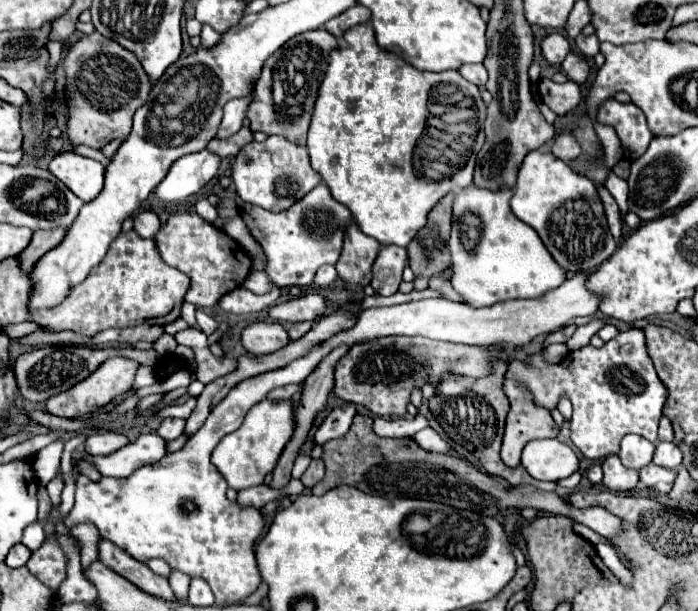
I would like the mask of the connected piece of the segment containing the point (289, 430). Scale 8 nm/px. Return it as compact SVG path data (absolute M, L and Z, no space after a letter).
M264 399L248 411L240 429L226 435L216 445L216 449L212 451L212 463L216 465L220 475L226 479L228 487L232 487L234 491L262 485L266 473L270 473L276 467L278 457L282 455L292 433L294 433L292 401L268 401L268 399Z

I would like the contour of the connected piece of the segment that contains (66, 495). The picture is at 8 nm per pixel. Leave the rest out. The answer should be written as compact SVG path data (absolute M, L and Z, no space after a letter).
M66 477L66 485L64 485L64 491L62 491L62 505L60 505L58 511L52 509L52 513L50 513L52 521L56 521L58 515L68 515L70 513L70 509L74 505L74 483L76 481L72 481L72 477Z

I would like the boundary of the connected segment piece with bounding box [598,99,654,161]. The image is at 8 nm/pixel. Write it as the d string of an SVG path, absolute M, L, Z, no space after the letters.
M608 99L604 107L598 111L598 121L614 127L624 153L630 161L638 159L652 141L652 131L648 129L644 113L632 103L622 105L616 99Z

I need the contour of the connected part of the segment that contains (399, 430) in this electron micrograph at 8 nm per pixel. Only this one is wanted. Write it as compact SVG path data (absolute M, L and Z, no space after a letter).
M422 415L414 419L374 419L374 433L378 437L414 437L424 427L428 427L428 421Z

